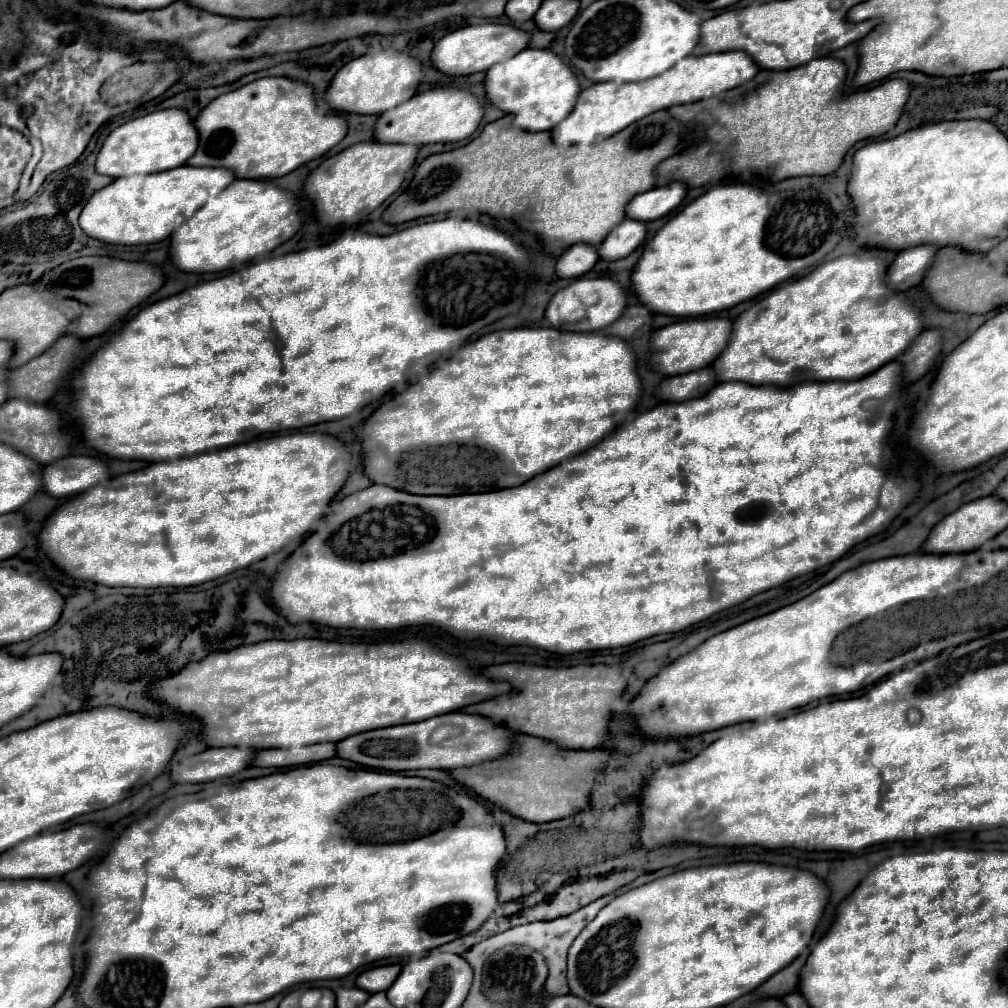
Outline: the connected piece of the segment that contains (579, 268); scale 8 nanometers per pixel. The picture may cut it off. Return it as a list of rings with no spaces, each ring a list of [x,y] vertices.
[[[577,243],[573,247],[569,247],[555,265],[555,275],[561,279],[569,279],[569,277],[581,277],[583,273],[587,273],[593,265],[597,263],[597,251],[589,245]]]

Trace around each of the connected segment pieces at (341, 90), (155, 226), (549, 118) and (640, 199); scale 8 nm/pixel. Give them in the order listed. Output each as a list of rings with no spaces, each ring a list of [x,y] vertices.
[[[373,51],[357,57],[343,65],[325,91],[325,103],[337,113],[357,113],[357,115],[381,115],[397,107],[399,103],[411,99],[423,77],[421,63],[409,53],[395,51]]]
[[[187,165],[153,175],[121,177],[91,195],[79,215],[79,225],[89,237],[111,245],[159,243],[171,235],[175,223],[183,221],[183,215],[203,207],[209,197],[219,195],[233,181],[235,177],[227,169]]]
[[[523,49],[519,55],[497,63],[485,73],[485,97],[487,101],[513,115],[515,127],[523,131],[549,131],[559,121],[563,121],[571,107],[575,107],[575,97],[579,97],[579,81],[571,69],[561,61],[559,55],[547,49]]]
[[[671,183],[665,187],[653,187],[643,195],[637,195],[627,203],[627,217],[635,221],[655,221],[673,211],[685,197],[687,187],[683,183]]]

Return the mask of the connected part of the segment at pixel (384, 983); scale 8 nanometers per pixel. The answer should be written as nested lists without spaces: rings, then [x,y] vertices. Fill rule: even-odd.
[[[379,965],[379,967],[371,967],[367,971],[363,971],[357,977],[357,987],[369,993],[379,993],[379,991],[387,991],[391,987],[391,983],[397,979],[401,971],[401,965]]]

